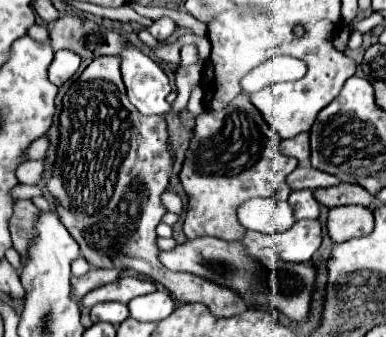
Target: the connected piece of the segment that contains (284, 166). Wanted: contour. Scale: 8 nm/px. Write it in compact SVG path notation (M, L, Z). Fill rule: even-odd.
M247 93L235 97L225 109L221 109L219 113L207 113L203 111L197 117L195 123L195 135L189 143L187 149L187 157L181 169L181 185L189 197L189 205L187 205L187 219L183 223L183 233L187 235L187 239L197 239L197 237L219 237L223 241L241 241L245 237L243 225L239 225L237 219L237 207L253 197L273 197L273 199L287 199L291 189L285 183L285 177L299 165L293 157L287 157L283 153L279 153L279 135L275 133L275 129L271 129L267 125L267 121L263 121L263 115L259 113L259 109L255 109L255 105L251 105Z

